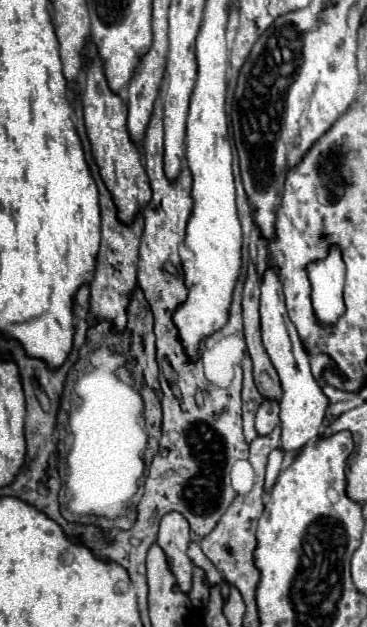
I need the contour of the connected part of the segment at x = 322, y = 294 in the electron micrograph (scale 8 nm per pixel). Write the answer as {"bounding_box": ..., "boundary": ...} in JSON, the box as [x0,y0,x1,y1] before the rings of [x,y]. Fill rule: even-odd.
{"bounding_box":[308,248,344,324],"boundary":[[[332,248],[328,258],[312,262],[308,266],[308,278],[312,282],[312,306],[320,324],[332,324],[344,312],[342,286],[344,286],[344,262],[340,250]]]}

